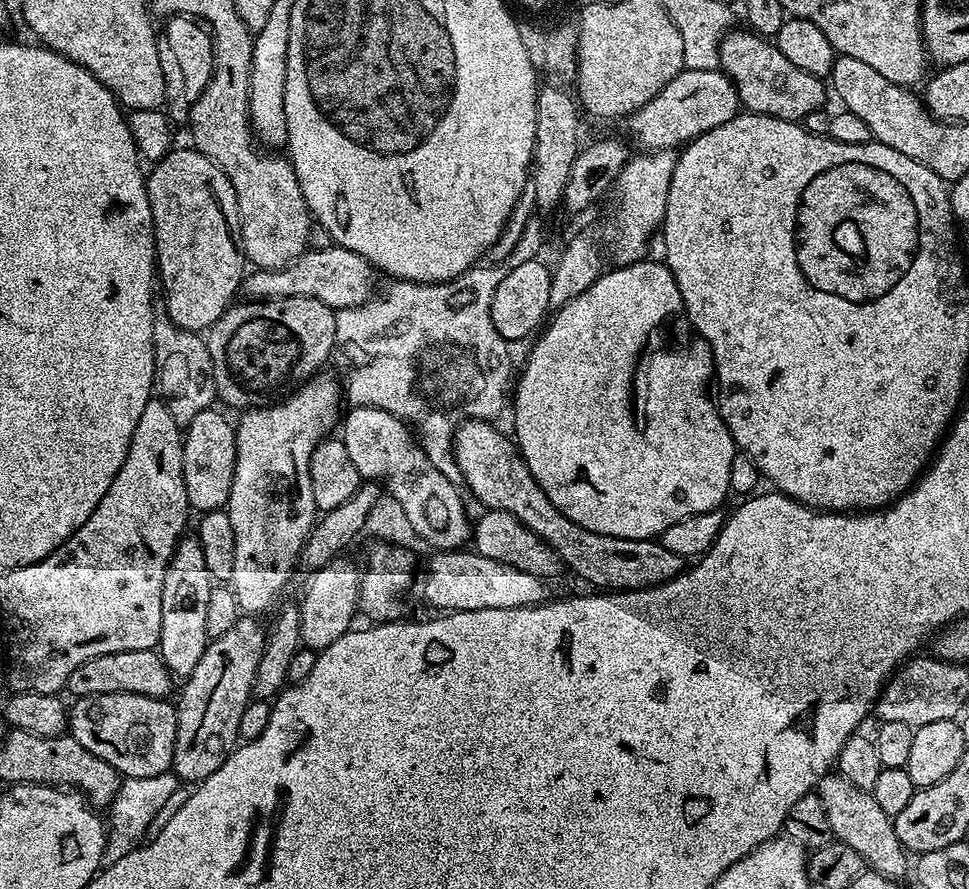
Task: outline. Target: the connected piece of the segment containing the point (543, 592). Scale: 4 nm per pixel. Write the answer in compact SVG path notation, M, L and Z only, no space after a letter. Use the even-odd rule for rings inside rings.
M436 550L431 553L428 565L413 579L411 595L421 596L432 610L443 610L445 613L465 612L466 610L506 610L543 604L553 599L554 592L547 579L534 574L526 574L526 570L518 570L514 566L506 566L506 562L494 562L494 558L486 558L475 550Z

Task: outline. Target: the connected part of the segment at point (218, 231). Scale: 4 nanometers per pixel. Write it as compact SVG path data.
M173 147L172 151L167 152L162 159L155 161L151 165L152 172L150 168L146 179L148 181L148 197L150 198L152 221L154 222L154 234L156 235L158 284L159 287L160 284L164 287L164 304L168 307L166 315L178 327L185 328L187 332L200 334L211 328L214 322L218 322L218 318L222 318L222 314L228 311L230 305L237 299L238 291L241 289L242 281L246 275L246 257L244 249L240 246L240 215L238 214L238 198L234 194L234 186L230 186L226 174L222 174L222 170L218 170L218 166L214 166L214 162L210 162L210 158L206 158L203 154L197 152L195 147L187 147Z

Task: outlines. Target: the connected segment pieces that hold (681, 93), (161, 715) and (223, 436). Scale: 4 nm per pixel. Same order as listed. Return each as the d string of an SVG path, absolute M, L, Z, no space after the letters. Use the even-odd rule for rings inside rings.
M685 68L670 82L666 82L666 86L662 90L658 90L658 94L654 94L654 98L650 98L650 102L646 102L646 106L642 106L637 112L627 117L626 124L628 124L629 134L632 135L631 143L633 145L636 143L640 147L637 149L662 152L679 149L694 137L714 130L714 126L722 126L726 122L730 122L738 115L741 108L736 85L729 76L724 75L723 71Z
M119 692L118 694L94 694L93 696L81 696L73 699L68 713L67 731L90 754L98 754L102 762L110 762L114 770L121 777L149 778L169 771L174 758L176 711L177 705L171 699L150 698L146 694L130 694Z
M214 408L202 411L184 430L183 481L189 507L200 514L221 511L233 493L233 482L236 482L238 434L233 423L231 426L216 411Z

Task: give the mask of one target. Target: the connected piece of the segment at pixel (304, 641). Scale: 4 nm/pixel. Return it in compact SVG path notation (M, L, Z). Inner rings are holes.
M337 558L326 566L315 569L304 588L304 597L298 600L300 610L300 643L303 647L322 650L353 627L352 619L358 616L361 569L352 560Z

